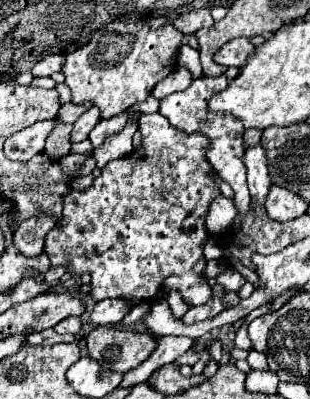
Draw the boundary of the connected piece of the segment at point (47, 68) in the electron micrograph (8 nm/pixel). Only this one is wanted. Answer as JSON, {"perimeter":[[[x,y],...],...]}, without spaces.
{"perimeter":[[[50,54],[50,56],[44,56],[34,68],[32,68],[32,74],[34,76],[50,76],[54,72],[60,72],[64,64],[64,56],[62,54]]]}

